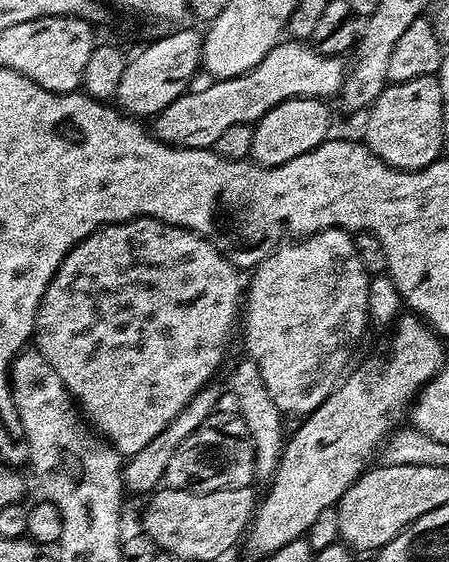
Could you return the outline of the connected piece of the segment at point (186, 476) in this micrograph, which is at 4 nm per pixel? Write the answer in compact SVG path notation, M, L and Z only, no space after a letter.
M212 416L180 448L176 456L168 460L164 479L165 485L172 490L187 490L193 494L207 494L228 488L244 488L255 481L254 445L248 428L241 418Z

